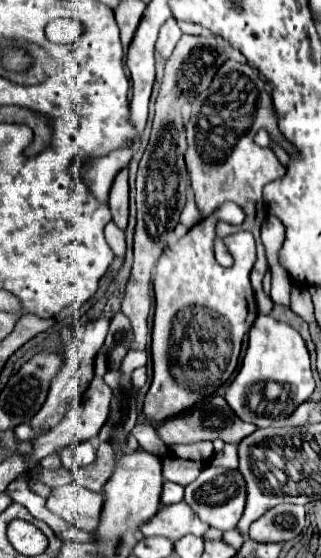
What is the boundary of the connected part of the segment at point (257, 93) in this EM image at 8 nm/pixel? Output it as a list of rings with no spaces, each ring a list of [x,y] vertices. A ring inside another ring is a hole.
[[[227,60],[217,70],[217,76],[213,78],[211,86],[195,98],[191,120],[185,126],[185,134],[187,134],[185,164],[187,164],[189,178],[191,178],[191,188],[195,192],[197,208],[203,216],[209,216],[225,200],[231,200],[243,208],[245,222],[241,226],[221,224],[219,232],[225,232],[225,234],[219,234],[219,236],[235,234],[241,230],[247,230],[255,236],[257,262],[251,270],[251,284],[255,290],[259,314],[269,314],[273,308],[273,302],[263,292],[263,276],[269,270],[269,264],[265,258],[265,248],[259,240],[259,228],[265,218],[261,190],[265,184],[285,176],[285,166],[277,160],[271,148],[261,148],[253,142],[255,132],[259,128],[267,128],[273,140],[281,144],[285,150],[289,150],[287,142],[283,140],[281,132],[277,130],[271,96],[265,92],[265,82],[259,78],[259,72],[251,68],[249,64]]]

